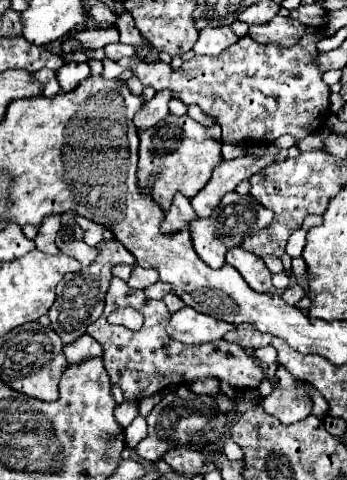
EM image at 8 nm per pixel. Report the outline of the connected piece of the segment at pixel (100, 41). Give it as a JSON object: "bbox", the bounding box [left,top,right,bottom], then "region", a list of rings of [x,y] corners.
{"bbox":[72,26,118,50],"region":[[[114,26],[108,28],[86,28],[82,32],[72,34],[74,38],[80,40],[84,50],[98,50],[104,48],[110,42],[118,42],[118,30]]]}

